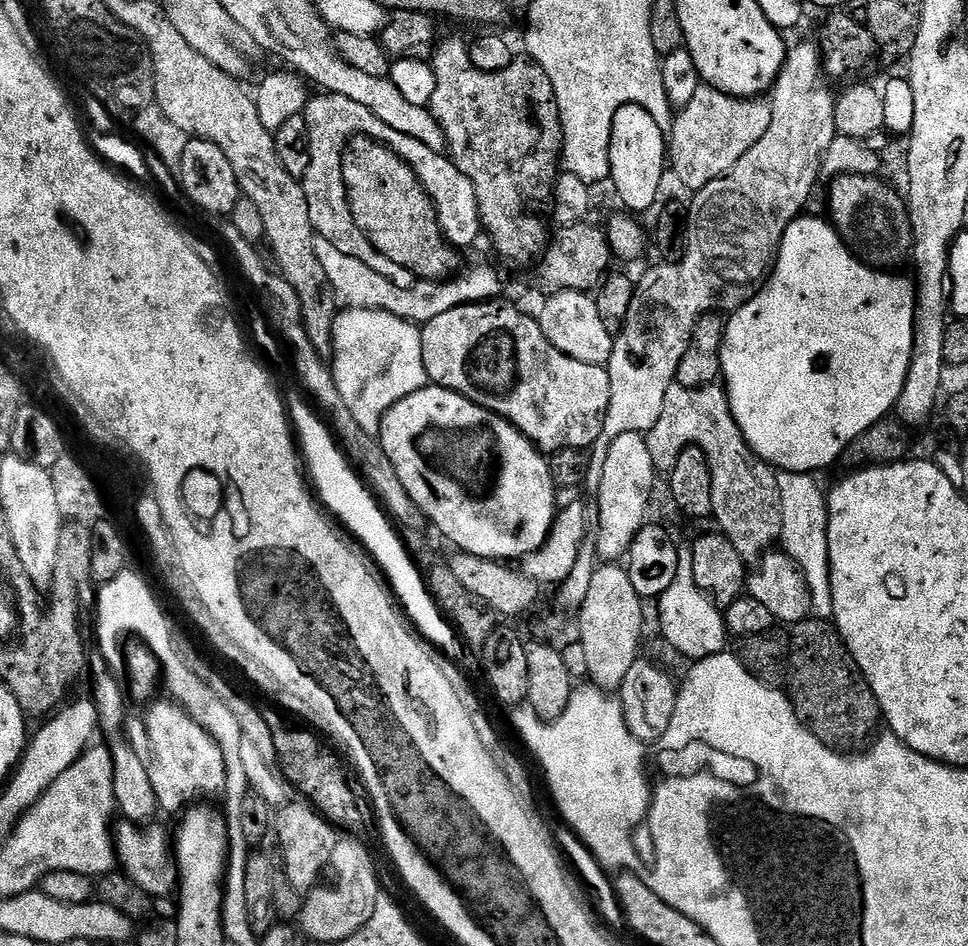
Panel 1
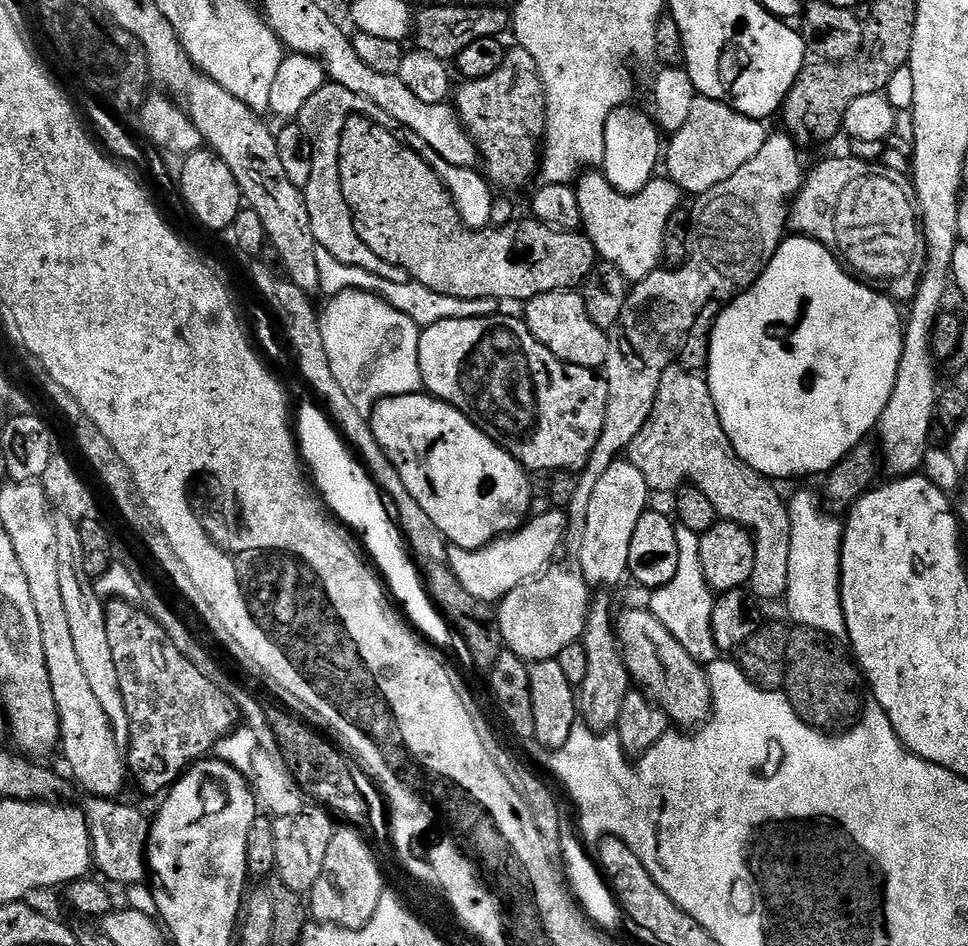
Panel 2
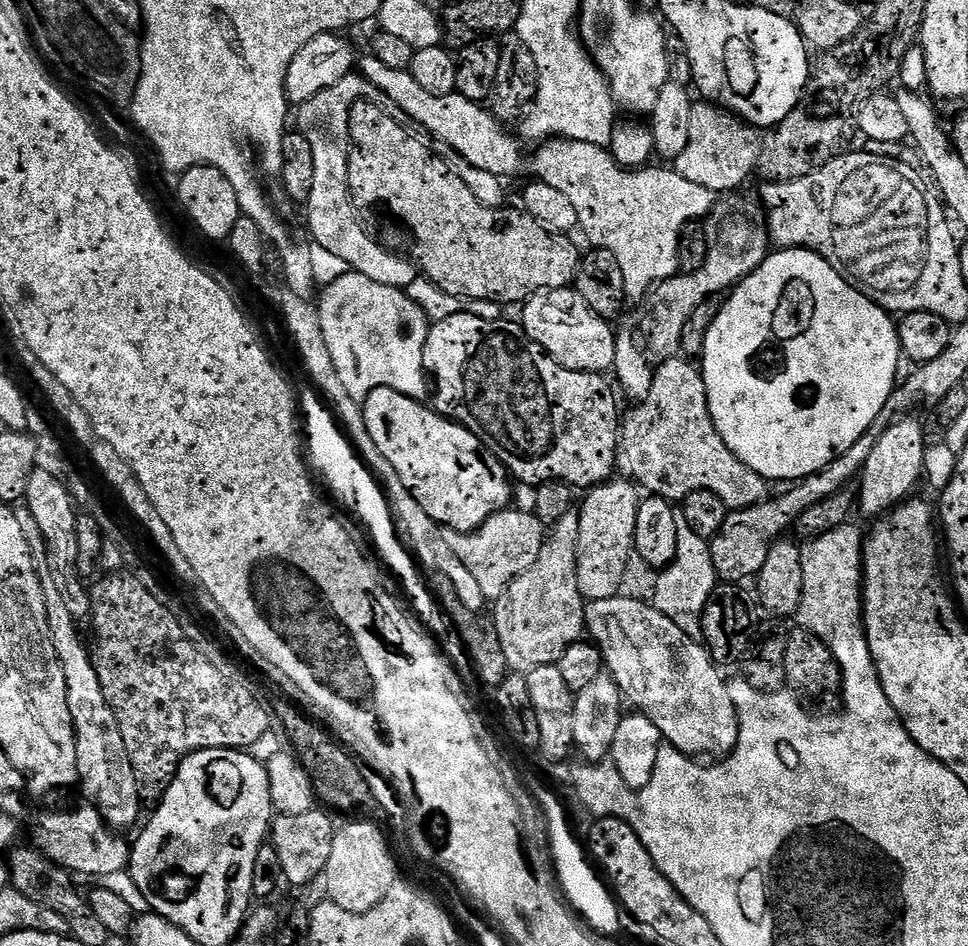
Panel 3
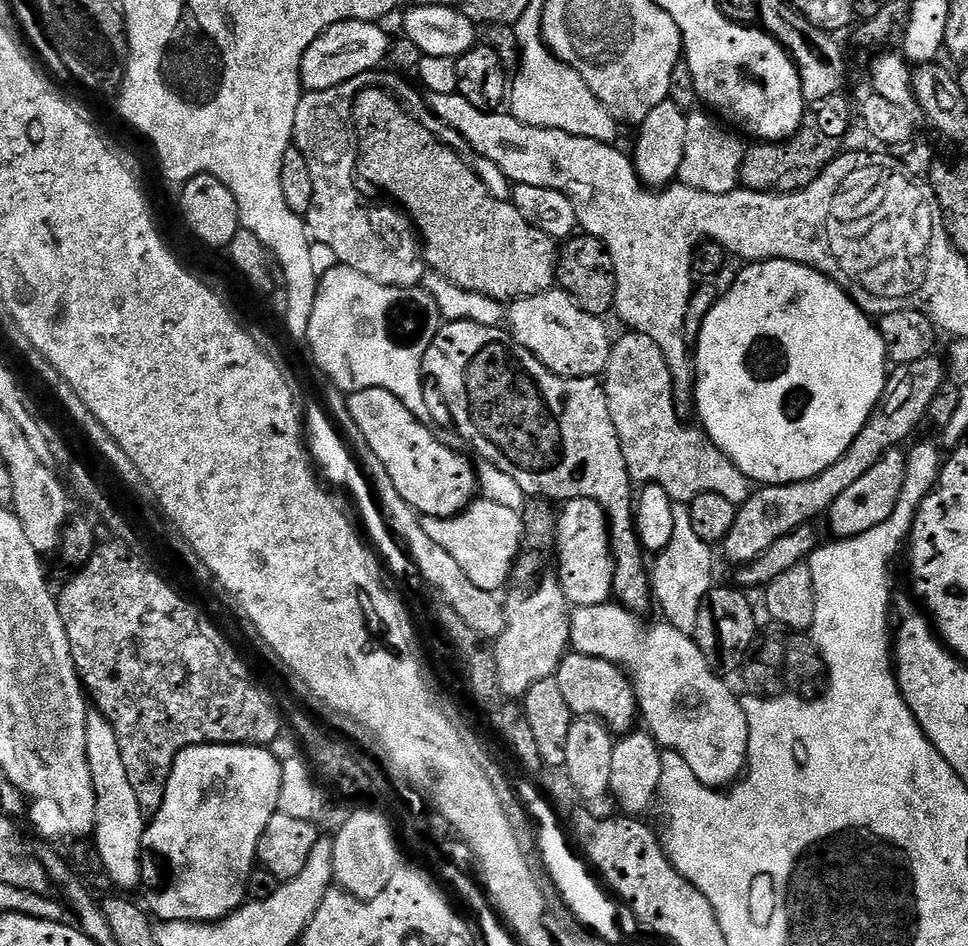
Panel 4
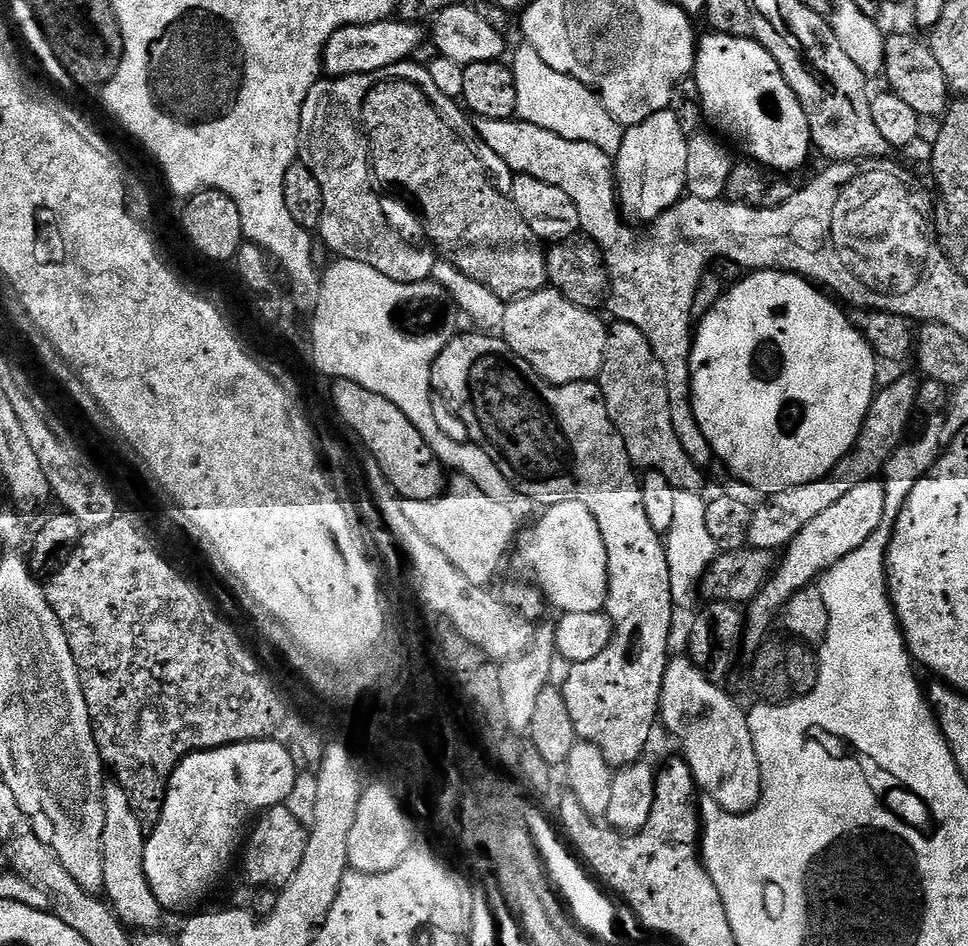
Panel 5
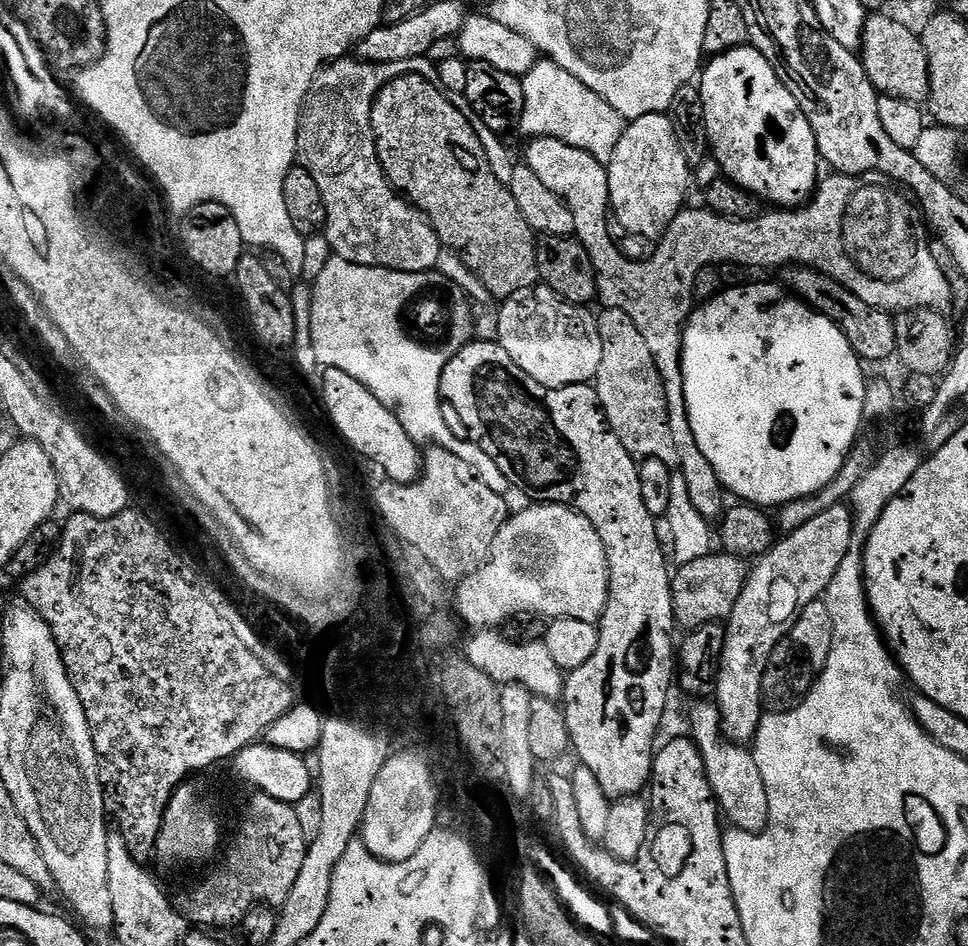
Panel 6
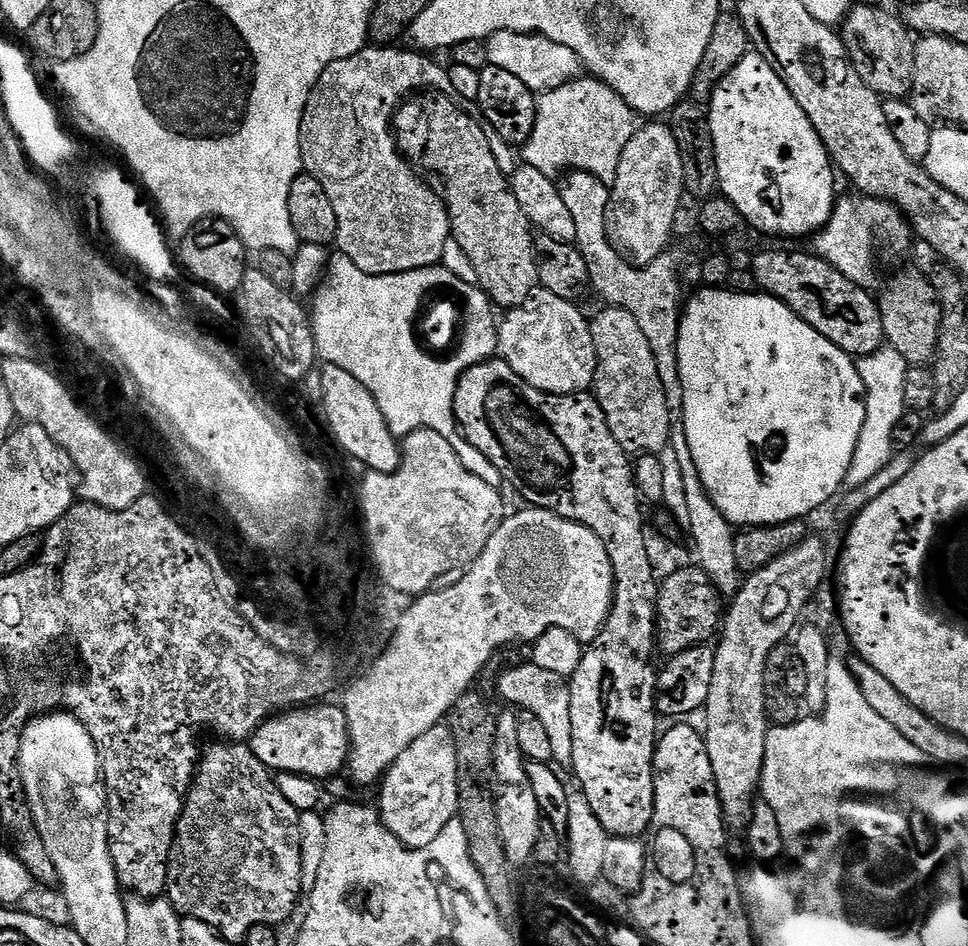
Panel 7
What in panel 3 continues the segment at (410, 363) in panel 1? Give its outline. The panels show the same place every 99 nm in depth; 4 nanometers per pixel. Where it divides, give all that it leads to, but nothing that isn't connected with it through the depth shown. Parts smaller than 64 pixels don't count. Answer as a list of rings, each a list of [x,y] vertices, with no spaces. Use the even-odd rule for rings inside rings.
[[[349,270],[345,276],[338,278],[338,282],[327,285],[323,292],[324,297],[318,300],[322,338],[326,338],[326,347],[330,350],[330,358],[334,358],[342,386],[346,386],[346,394],[363,402],[374,390],[389,388],[398,390],[398,394],[406,394],[412,400],[423,401],[424,395],[430,392],[424,371],[424,347],[430,321],[416,301],[409,298],[407,291],[394,286],[382,286],[382,282],[374,282]]]

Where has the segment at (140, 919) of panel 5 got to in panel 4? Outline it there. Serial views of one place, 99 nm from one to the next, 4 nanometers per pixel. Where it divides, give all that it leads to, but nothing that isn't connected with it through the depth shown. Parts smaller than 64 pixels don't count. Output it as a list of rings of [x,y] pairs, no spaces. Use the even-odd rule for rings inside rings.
[[[95,710],[89,711],[86,718],[86,758],[90,762],[90,774],[92,775],[92,785],[94,786],[94,794],[96,795],[96,831],[94,833],[94,841],[96,840],[96,852],[100,855],[100,864],[104,867],[104,872],[117,884],[117,889],[128,890],[124,888],[141,887],[142,884],[142,838],[144,837],[144,829],[146,827],[146,817],[142,814],[142,810],[138,806],[138,798],[134,794],[134,786],[130,786],[130,777],[126,775],[126,765],[122,762],[122,750],[118,746],[118,738],[114,734],[114,728],[106,722],[106,718],[100,712]]]

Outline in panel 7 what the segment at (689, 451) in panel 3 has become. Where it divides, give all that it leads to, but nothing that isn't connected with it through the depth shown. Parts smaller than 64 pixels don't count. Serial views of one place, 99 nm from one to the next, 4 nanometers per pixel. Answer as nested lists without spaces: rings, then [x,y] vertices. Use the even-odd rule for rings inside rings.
[[[606,306],[591,317],[589,324],[597,363],[592,394],[606,414],[607,426],[615,441],[632,456],[665,451],[671,441],[674,421],[669,416],[653,351],[638,322],[629,311]]]

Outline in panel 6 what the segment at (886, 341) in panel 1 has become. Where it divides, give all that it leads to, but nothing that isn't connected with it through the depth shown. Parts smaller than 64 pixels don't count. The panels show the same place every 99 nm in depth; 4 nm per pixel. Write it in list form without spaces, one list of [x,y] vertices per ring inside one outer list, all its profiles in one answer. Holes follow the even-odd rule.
[[[779,283],[753,284],[738,288],[721,290],[712,300],[705,300],[688,317],[684,326],[684,345],[682,346],[682,378],[684,379],[684,397],[690,430],[694,434],[694,442],[698,442],[698,450],[706,456],[706,462],[716,471],[716,477],[729,493],[736,495],[737,501],[755,504],[765,510],[779,509],[781,504],[789,504],[807,496],[813,496],[818,490],[825,488],[842,470],[849,452],[857,443],[856,435],[860,432],[860,424],[865,423],[863,402],[866,398],[868,384],[864,380],[862,361],[850,346],[846,334],[830,318],[816,312],[796,299],[791,292]]]

